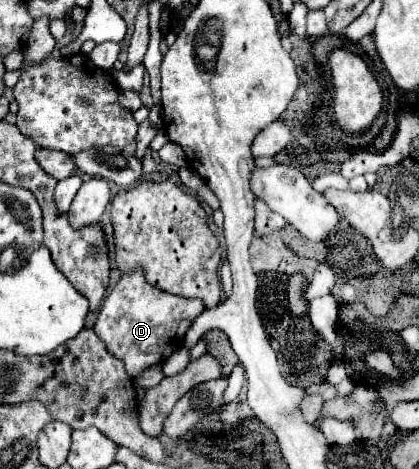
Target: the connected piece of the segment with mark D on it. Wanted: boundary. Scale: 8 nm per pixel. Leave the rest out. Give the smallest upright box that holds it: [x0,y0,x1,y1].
[93,270,205,378]

